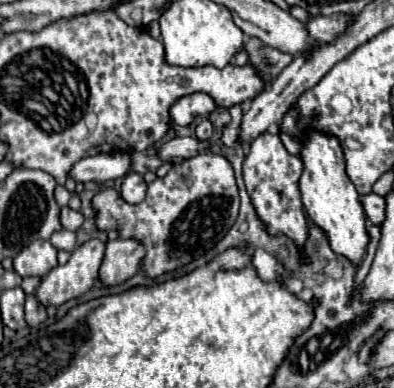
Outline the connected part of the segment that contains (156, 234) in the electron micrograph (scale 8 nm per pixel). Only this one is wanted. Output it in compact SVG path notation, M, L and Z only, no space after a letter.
M200 152L174 164L164 178L148 184L146 200L140 204L128 204L114 188L100 190L90 204L96 212L98 230L116 230L120 238L134 238L146 248L142 272L148 278L174 272L214 248L236 222L240 206L232 164L212 152Z

